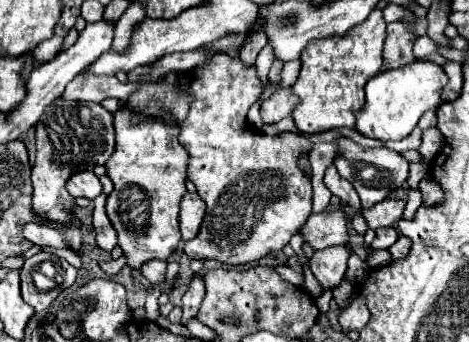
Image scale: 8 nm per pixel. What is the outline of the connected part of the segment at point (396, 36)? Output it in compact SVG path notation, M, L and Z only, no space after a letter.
M402 21L388 23L388 37L384 43L384 67L398 69L404 67L406 63L412 63L416 59L412 55L414 39L416 37L410 33L406 23Z

